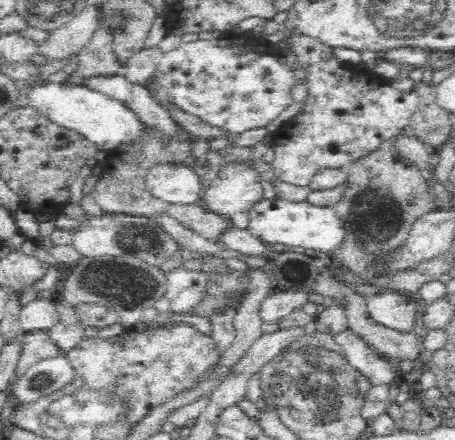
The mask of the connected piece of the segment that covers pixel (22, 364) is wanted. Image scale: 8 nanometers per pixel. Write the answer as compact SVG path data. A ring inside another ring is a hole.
M25 331L19 342L19 358L16 373L22 377L28 367L49 357L58 356L54 342L50 339L49 332Z

